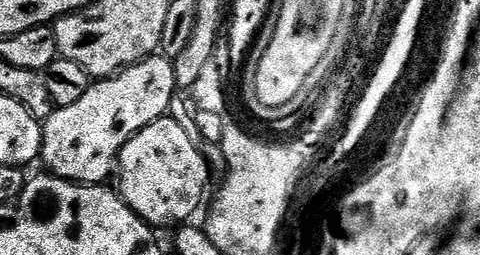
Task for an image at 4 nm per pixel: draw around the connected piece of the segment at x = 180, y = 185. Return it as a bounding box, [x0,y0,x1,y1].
[118,115,208,227]

